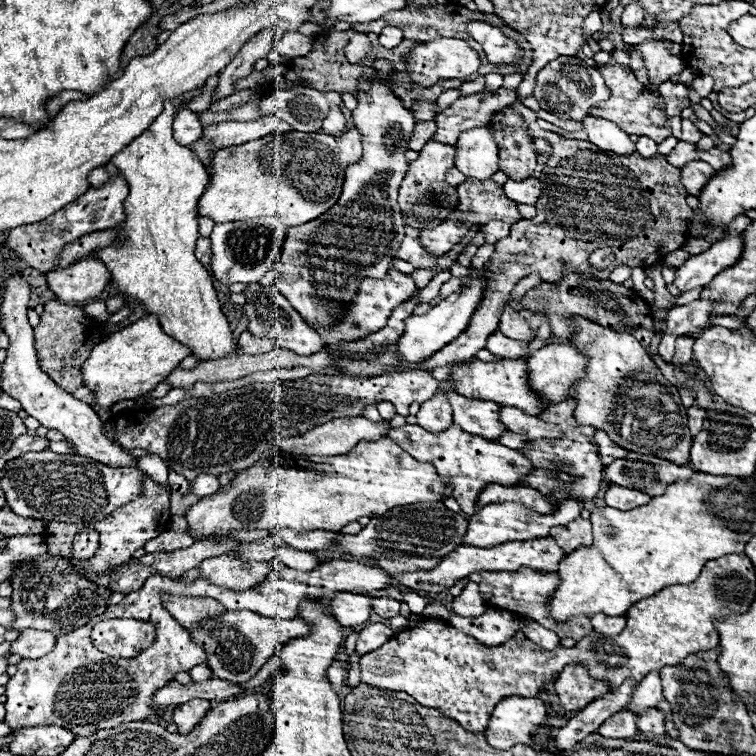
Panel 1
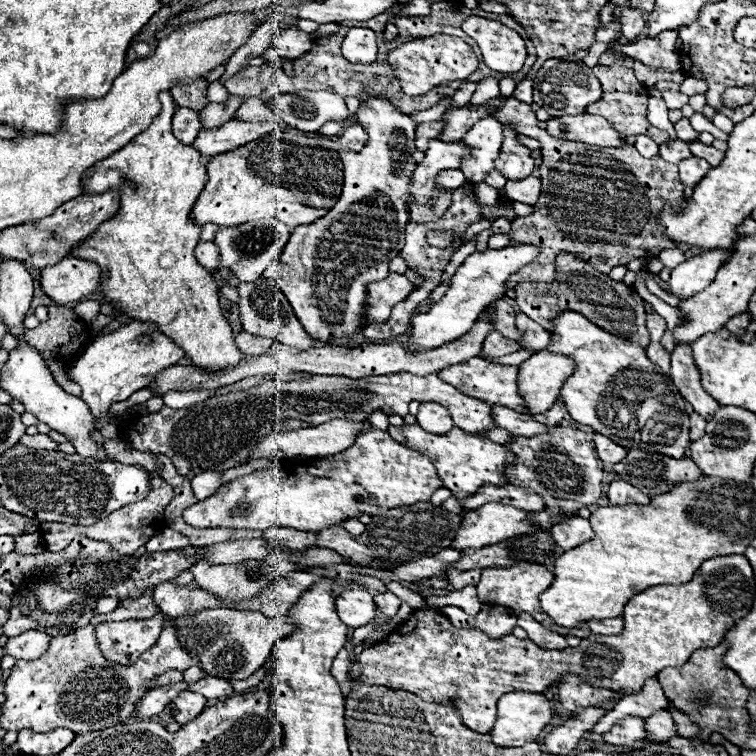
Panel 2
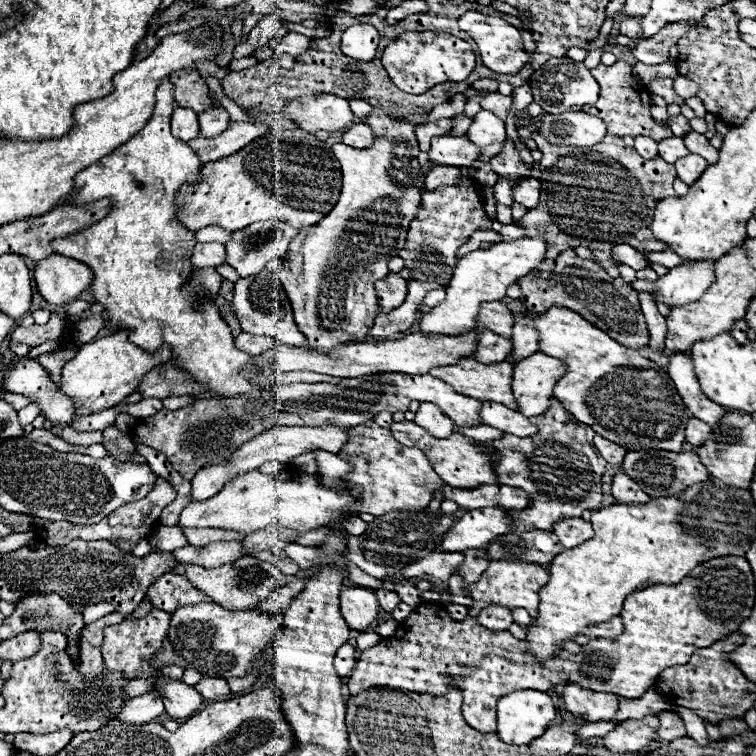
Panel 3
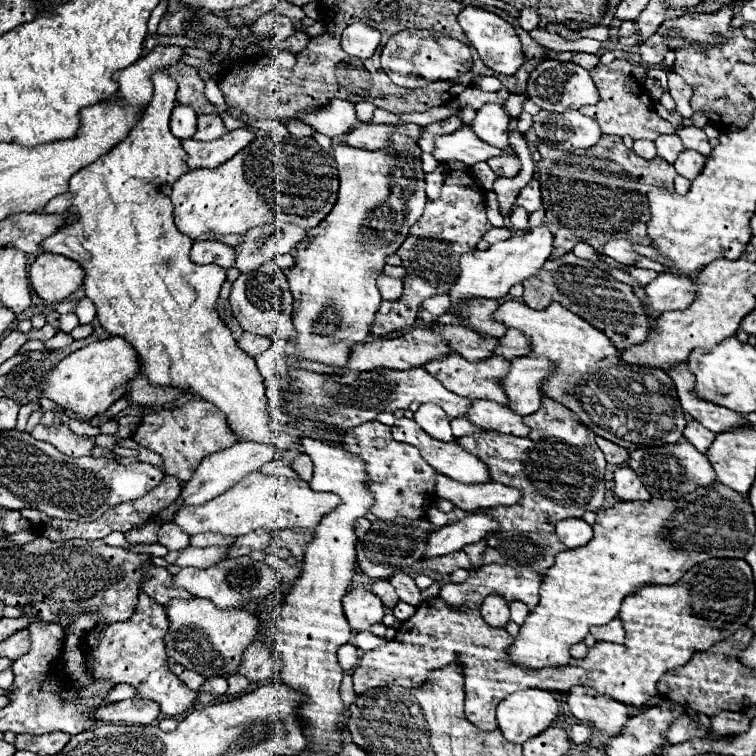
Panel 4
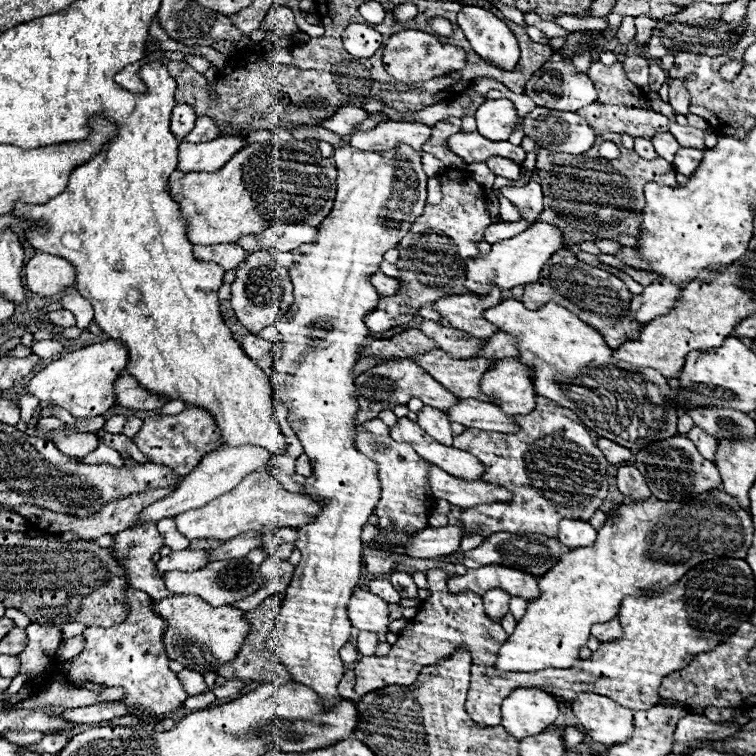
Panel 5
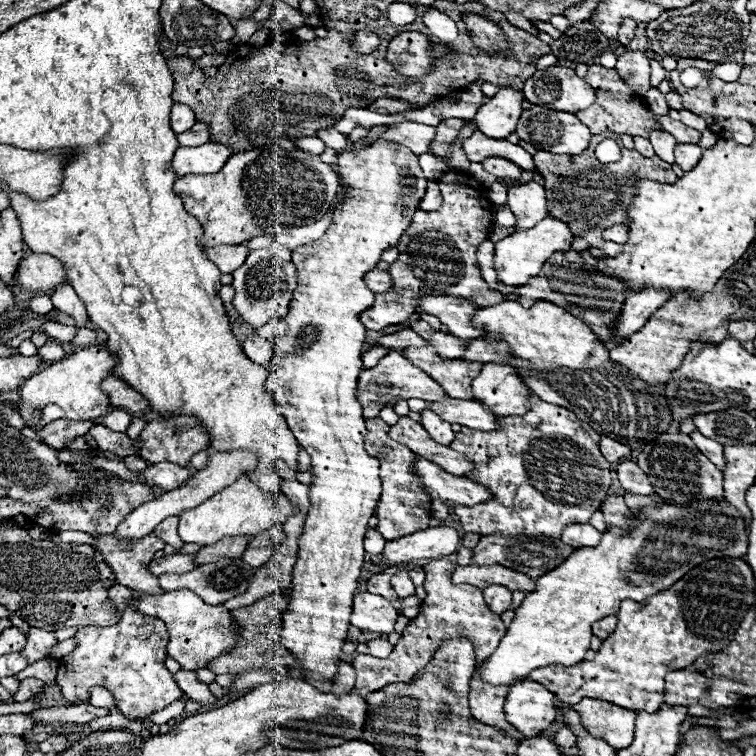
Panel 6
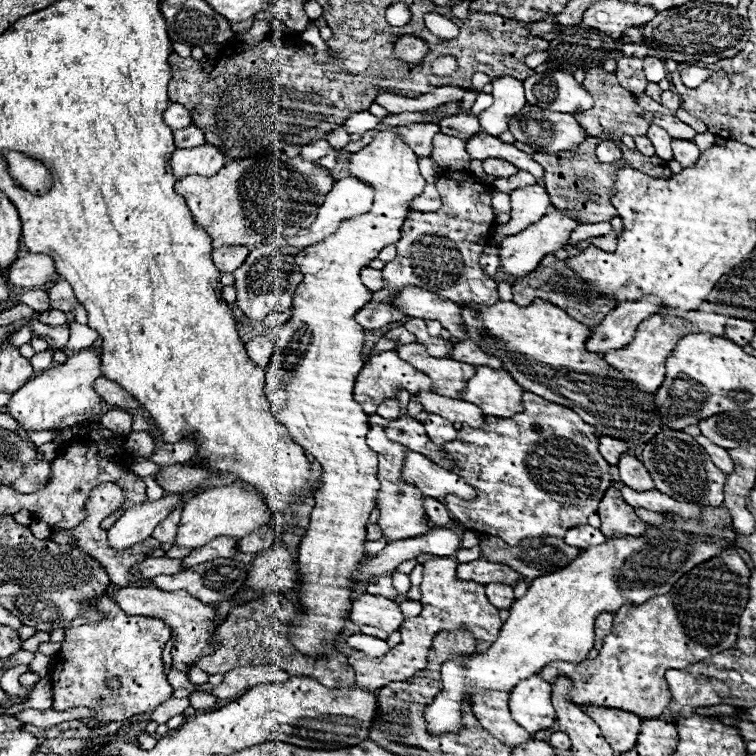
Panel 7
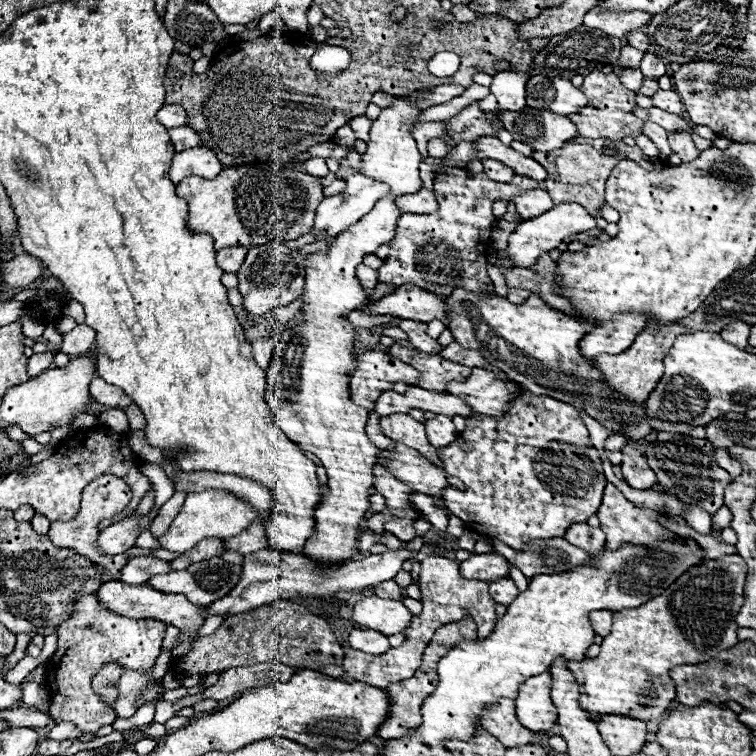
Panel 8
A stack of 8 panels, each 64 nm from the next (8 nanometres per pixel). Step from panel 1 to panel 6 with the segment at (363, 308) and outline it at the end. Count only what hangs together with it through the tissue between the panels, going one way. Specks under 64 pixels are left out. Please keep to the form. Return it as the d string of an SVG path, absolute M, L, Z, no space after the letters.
M370 270L364 276L364 282L372 292L388 292L392 288L392 278L384 270Z

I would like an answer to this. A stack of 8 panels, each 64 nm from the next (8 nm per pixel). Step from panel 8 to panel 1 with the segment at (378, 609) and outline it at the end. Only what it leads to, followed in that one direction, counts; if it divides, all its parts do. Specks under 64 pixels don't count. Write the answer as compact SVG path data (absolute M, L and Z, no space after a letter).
M354 592L334 594L330 600L330 612L342 626L358 626L370 620L372 598Z

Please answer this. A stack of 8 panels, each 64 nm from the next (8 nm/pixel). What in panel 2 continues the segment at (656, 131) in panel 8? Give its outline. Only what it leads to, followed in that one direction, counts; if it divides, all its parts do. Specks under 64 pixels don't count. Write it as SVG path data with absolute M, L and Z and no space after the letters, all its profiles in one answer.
M674 140L674 142L668 142L668 144L662 144L662 146L660 146L660 156L662 156L666 162L678 164L680 160L690 158L692 152L688 150L688 144L686 144L684 140Z

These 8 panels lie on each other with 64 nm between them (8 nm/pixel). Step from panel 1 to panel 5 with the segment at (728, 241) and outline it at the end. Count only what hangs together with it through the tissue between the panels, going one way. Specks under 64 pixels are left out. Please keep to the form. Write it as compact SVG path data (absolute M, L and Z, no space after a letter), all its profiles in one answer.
M654 280L652 284L648 284L644 288L642 294L632 298L632 302L630 302L632 318L640 326L644 326L652 318L656 318L660 314L666 314L674 306L674 302L678 298L678 292L680 292L680 286L676 286L672 282Z

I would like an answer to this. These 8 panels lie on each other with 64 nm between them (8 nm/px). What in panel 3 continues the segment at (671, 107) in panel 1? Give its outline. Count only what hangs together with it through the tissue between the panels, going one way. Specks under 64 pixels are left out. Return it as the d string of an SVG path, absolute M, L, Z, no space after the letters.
M654 78L650 84L648 84L648 90L652 94L658 94L662 96L666 102L676 102L680 104L680 98L676 96L674 88L672 88L672 78Z

